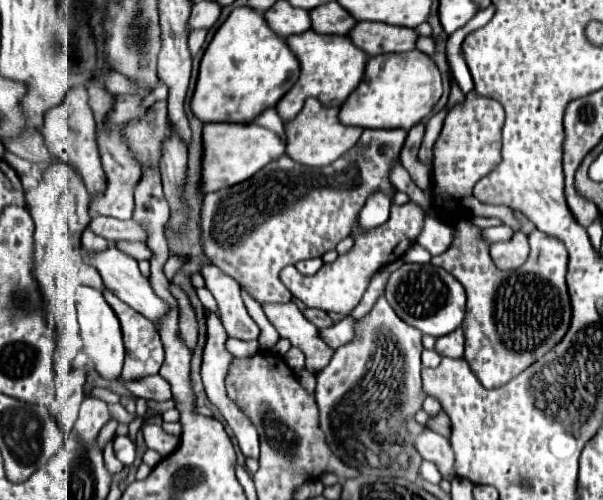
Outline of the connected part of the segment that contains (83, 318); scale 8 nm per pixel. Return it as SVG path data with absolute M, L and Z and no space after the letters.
M80 287L78 289L78 323L80 323L80 333L84 339L84 351L94 361L96 371L104 379L112 381L114 375L120 375L120 371L122 371L124 341L122 341L120 321L118 321L114 309L106 303L102 291L92 289L92 287Z

